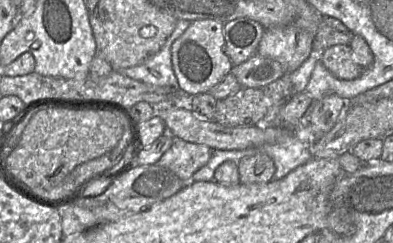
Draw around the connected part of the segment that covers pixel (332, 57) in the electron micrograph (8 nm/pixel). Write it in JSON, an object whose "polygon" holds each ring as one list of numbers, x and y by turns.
{"polygon":[[349,45,330,46,320,54,320,58,326,68,341,79,355,79,364,69,353,60]]}

